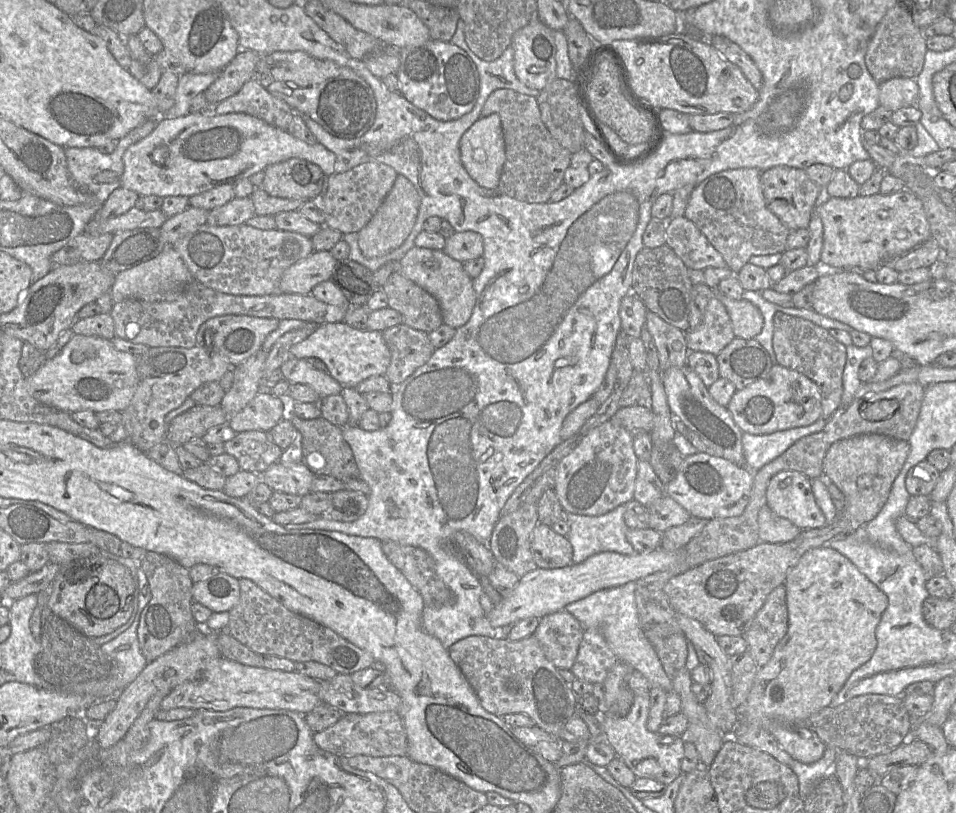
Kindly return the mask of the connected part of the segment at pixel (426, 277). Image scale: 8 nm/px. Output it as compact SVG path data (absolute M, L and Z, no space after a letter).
M413 246L397 262L397 271L437 299L444 324L456 329L468 322L476 303L476 294L473 279L465 272L463 263L442 250Z

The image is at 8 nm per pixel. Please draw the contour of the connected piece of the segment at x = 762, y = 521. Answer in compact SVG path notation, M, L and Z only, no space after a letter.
M767 504L758 513L758 528L760 542L770 544L790 542L801 531L789 520L777 516Z

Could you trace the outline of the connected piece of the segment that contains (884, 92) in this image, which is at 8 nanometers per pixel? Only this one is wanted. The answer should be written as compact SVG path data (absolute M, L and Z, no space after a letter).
M891 78L879 85L879 104L891 112L916 106L919 87L914 79Z

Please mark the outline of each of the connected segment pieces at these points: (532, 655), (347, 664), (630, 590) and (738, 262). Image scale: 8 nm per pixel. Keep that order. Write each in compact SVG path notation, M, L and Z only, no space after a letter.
M472 635L465 637L450 648L449 654L475 691L482 707L497 716L523 713L529 716L534 725L557 738L571 717L577 715L577 695L571 684L567 683L556 668L544 655L538 640L533 636L513 641L507 637L488 637Z
M239 579L240 599L229 611L228 634L263 656L277 656L294 662L314 661L329 666L337 674L352 674L377 664L367 651L352 644L332 629L294 613L253 581Z
M631 581L621 586L593 592L569 603L564 609L579 621L584 630L589 628L599 630L617 658L626 662L633 670L639 671L647 679L651 688L658 687L669 693L673 691L672 680L665 673L653 645L640 626L635 590L636 581Z
M737 168L709 176L695 186L684 214L719 251L733 273L738 273L751 256L787 250L790 230L766 206L761 172L757 168Z

